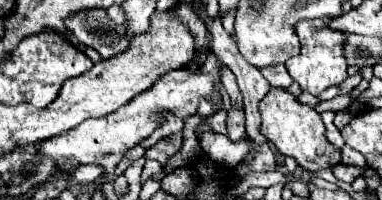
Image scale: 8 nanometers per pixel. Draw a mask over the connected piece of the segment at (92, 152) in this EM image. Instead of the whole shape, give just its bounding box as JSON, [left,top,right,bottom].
[35,52,221,174]

